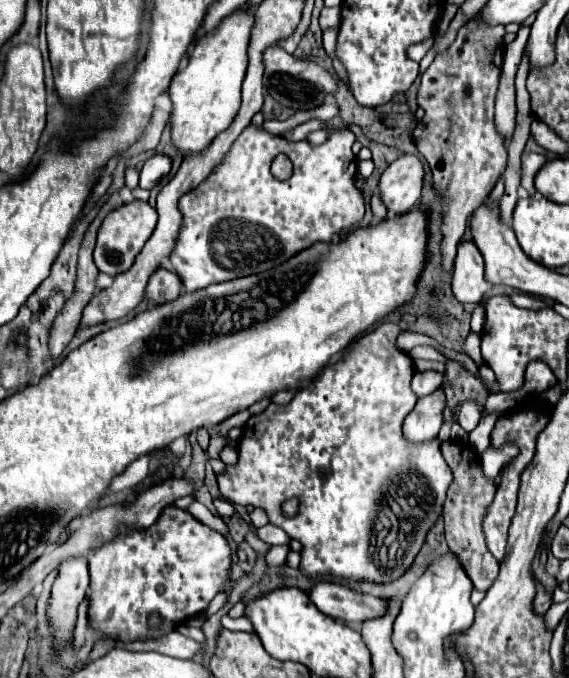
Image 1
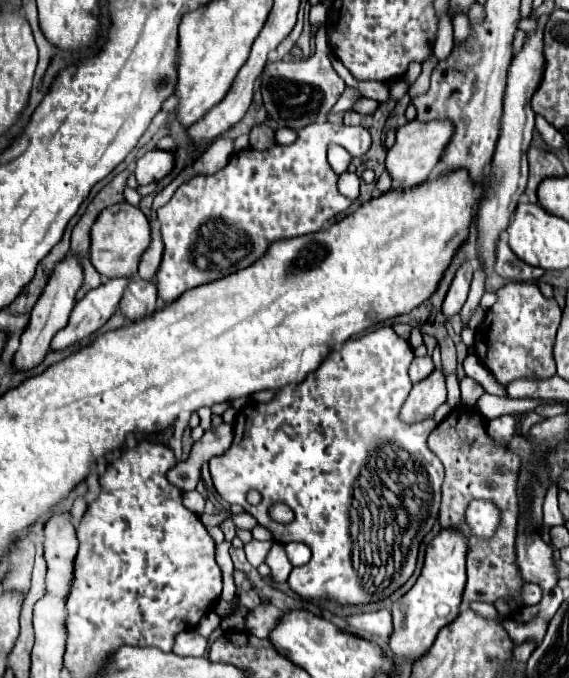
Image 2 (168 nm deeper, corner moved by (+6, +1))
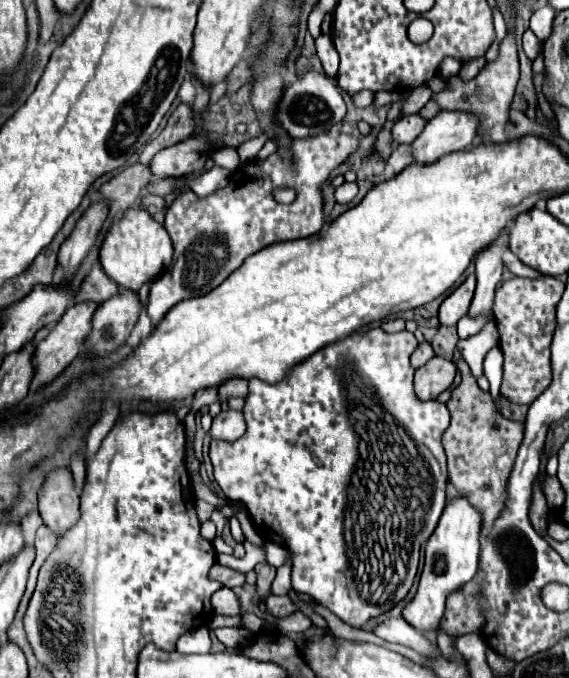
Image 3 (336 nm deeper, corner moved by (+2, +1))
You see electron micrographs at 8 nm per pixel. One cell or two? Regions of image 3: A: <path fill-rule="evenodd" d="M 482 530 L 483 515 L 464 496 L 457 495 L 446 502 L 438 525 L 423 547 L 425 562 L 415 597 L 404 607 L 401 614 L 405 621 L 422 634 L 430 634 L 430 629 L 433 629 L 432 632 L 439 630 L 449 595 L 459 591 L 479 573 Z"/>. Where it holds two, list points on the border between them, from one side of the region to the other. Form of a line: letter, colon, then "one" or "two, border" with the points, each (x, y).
A: one

